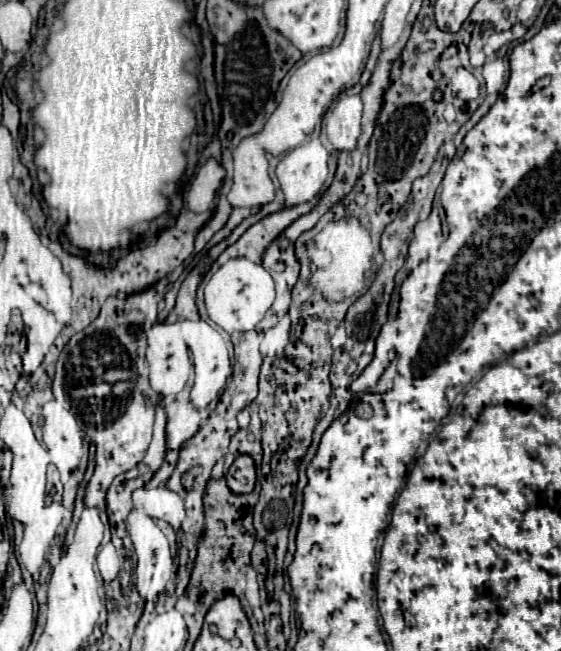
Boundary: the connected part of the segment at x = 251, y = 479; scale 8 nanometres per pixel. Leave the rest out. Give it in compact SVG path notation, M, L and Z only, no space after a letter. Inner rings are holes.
M240 455L232 467L226 473L226 481L232 493L252 493L254 483L256 483L256 469L254 469L254 459L250 455Z

